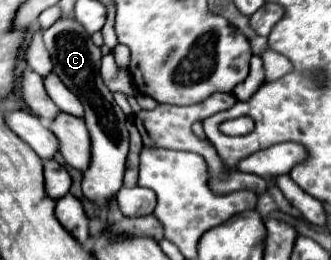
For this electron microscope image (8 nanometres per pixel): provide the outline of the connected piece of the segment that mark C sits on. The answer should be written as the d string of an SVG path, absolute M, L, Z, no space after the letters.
M61 16L51 28L43 32L45 46L51 54L53 70L61 78L61 82L83 102L85 108L85 124L91 134L91 162L87 170L83 172L83 194L91 202L103 202L111 200L119 188L123 186L123 172L125 172L125 158L129 150L129 132L127 132L127 116L123 110L115 104L113 92L105 86L101 74L99 74L99 62L101 62L101 50L93 44L91 36L83 26L79 26L77 20Z

